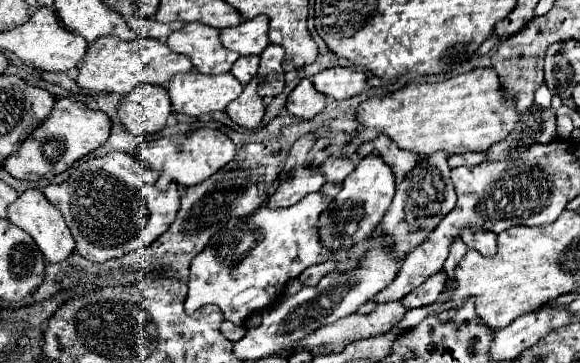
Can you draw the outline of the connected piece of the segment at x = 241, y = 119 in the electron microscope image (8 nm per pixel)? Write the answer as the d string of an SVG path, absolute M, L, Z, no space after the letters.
M255 77L241 93L241 97L237 97L225 111L231 117L233 123L237 123L239 127L245 129L257 129L263 115L265 115L265 105L263 99L257 95L257 85L259 85L259 77Z

